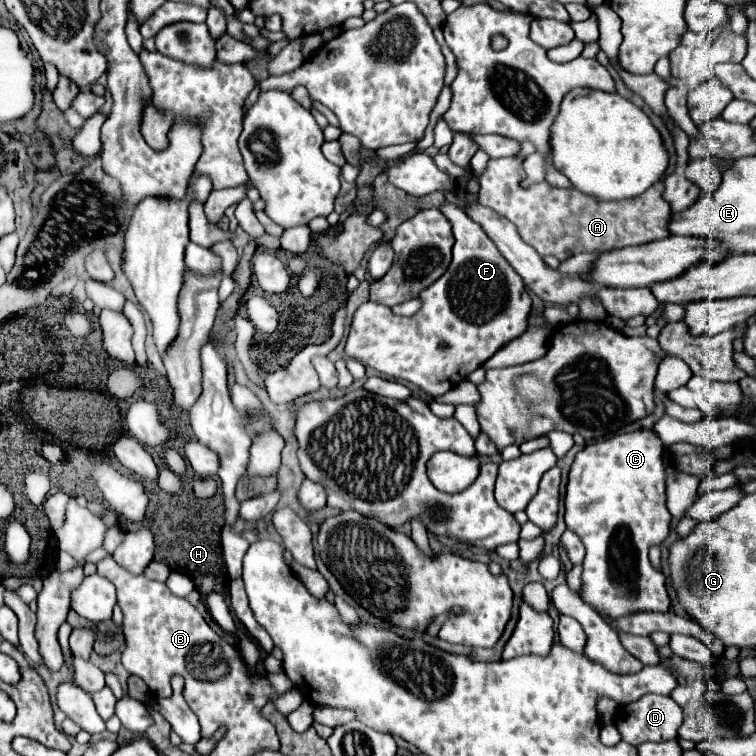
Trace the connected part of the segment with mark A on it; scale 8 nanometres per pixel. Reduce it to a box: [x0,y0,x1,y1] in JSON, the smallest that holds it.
[478,159,672,261]

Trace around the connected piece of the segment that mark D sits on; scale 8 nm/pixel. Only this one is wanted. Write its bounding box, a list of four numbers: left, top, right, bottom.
[616,695,682,747]

